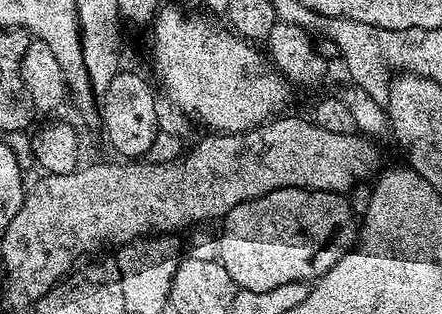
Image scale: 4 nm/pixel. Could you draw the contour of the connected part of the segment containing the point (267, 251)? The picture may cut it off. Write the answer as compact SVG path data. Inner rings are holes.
M280 189L271 191L253 201L239 203L223 218L225 225L219 232L219 260L231 275L238 289L247 291L271 291L271 287L283 287L283 283L317 280L343 255L352 249L359 232L358 222L353 221L353 209L340 193L328 193L322 189Z

